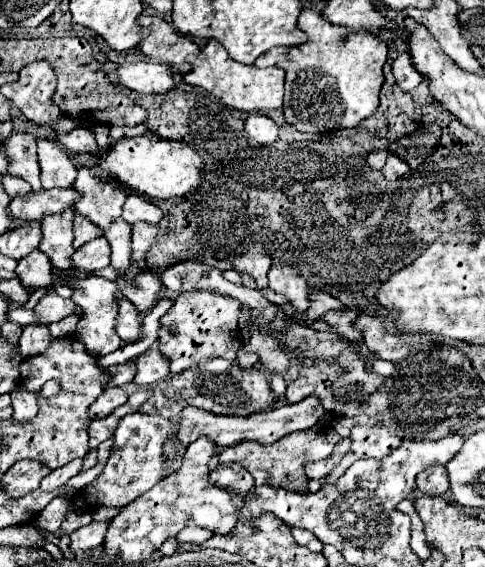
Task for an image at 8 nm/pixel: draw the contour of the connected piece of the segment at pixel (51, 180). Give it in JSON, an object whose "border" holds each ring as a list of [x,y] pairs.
{"border":[[[39,137],[37,139],[37,159],[41,165],[43,189],[73,187],[73,181],[77,177],[77,169],[59,143]]]}

